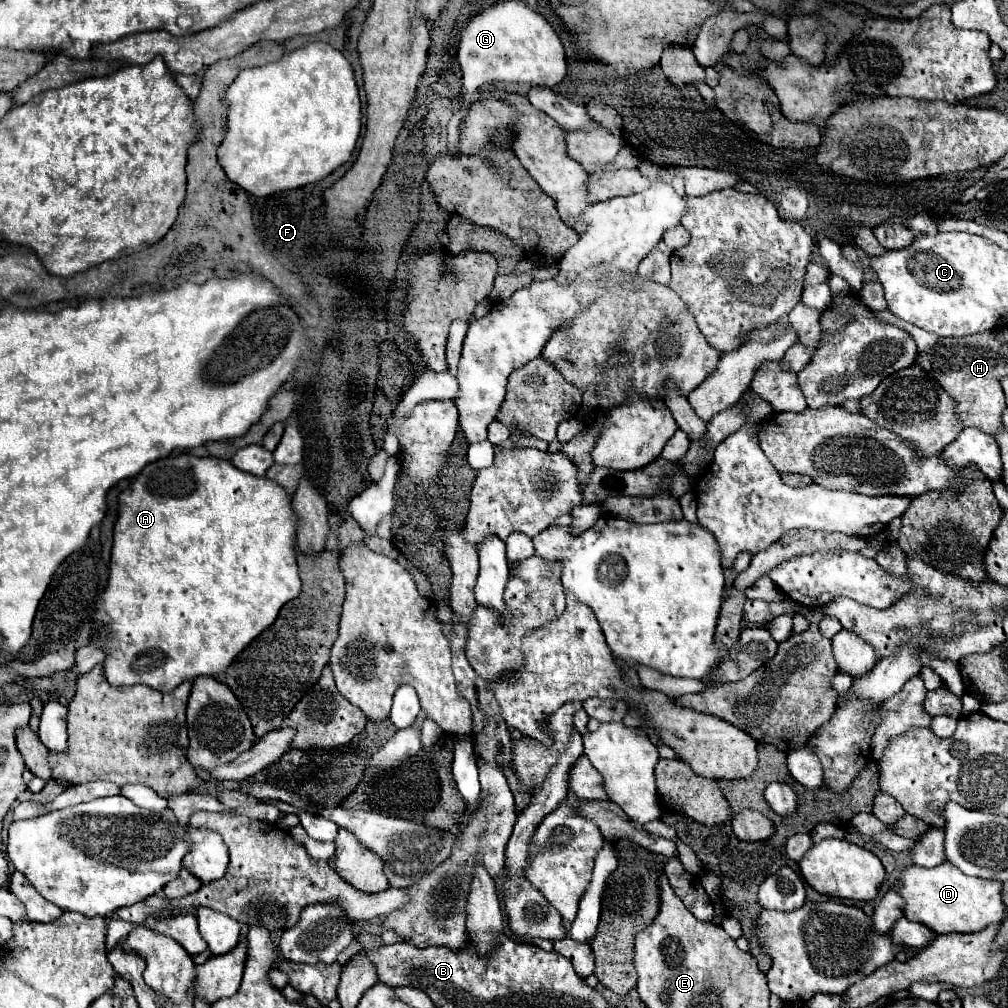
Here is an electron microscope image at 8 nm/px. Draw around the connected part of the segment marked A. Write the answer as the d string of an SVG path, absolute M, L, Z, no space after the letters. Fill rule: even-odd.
M179 454L179 456L159 458L147 464L135 476L131 486L119 494L119 518L115 522L115 538L113 538L113 550L111 550L111 562L109 562L109 580L107 580L107 586L101 594L101 602L93 616L95 632L91 632L91 644L107 650L107 658L103 662L103 674L107 682L113 688L145 684L159 692L171 692L185 680L193 680L197 676L215 676L227 670L227 666L237 658L237 654L255 636L259 636L267 626L271 626L271 622L275 622L281 606L293 600L301 592L301 580L299 580L297 560L295 560L295 550L293 550L295 530L297 530L297 516L291 508L291 496L287 496L287 492L283 492L279 486L275 486L275 482L267 478L259 478L243 470L237 470L229 460L221 460L213 456L197 458L191 454ZM97 620L103 624L99 628L101 642L97 642Z

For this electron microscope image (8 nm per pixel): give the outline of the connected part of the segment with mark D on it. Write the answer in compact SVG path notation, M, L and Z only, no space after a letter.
M943 862L933 868L909 866L901 872L901 896L905 898L905 918L913 922L921 922L935 930L937 934L951 932L979 932L989 924L999 924L1005 918L1005 906L1001 900L1003 882L983 880L975 876L967 876L959 872L955 866Z

